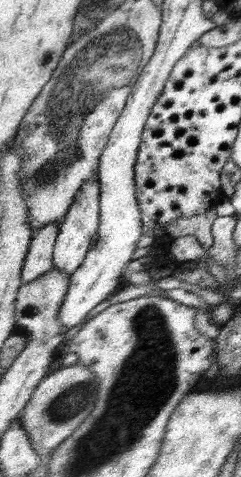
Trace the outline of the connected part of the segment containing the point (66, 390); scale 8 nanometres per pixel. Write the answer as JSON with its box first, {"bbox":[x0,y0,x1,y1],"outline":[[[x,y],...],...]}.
{"bbox":[19,362,98,457],"outline":[[[79,362],[55,370],[37,385],[32,400],[21,411],[19,420],[31,440],[32,447],[39,453],[39,456],[47,457],[51,452],[59,448],[66,438],[71,437],[76,429],[80,428],[80,424],[92,414],[92,410],[96,406],[97,393],[98,380],[96,374]]]}

